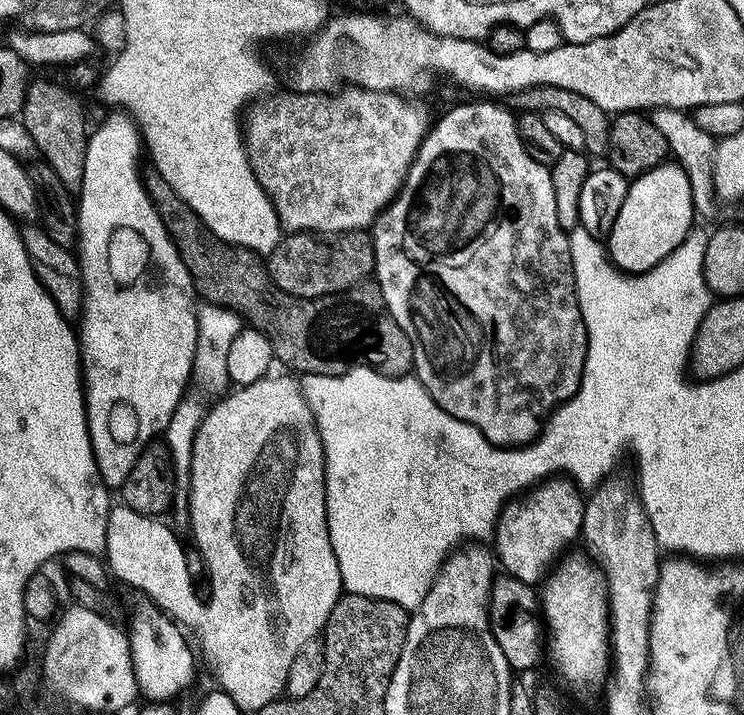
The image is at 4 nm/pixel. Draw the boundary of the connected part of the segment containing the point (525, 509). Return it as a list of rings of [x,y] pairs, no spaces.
[[[564,478],[535,485],[525,493],[525,496],[526,498],[519,497],[509,501],[501,508],[500,516],[496,520],[496,529],[492,535],[492,543],[494,542],[492,548],[497,563],[502,564],[512,576],[511,579],[525,586],[534,586],[545,579],[552,563],[562,554],[560,552],[570,542],[577,541],[581,535],[585,501],[579,487],[573,481]]]

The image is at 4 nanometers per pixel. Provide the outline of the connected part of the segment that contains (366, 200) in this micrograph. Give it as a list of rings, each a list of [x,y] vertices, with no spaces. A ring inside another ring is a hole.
[[[355,86],[341,87],[331,94],[304,94],[299,98],[291,90],[283,91],[247,105],[242,120],[248,160],[265,194],[272,200],[281,229],[319,236],[367,229],[400,191],[408,167],[428,135],[427,106],[419,104],[416,101],[419,99],[405,98],[395,92],[375,92]],[[375,188],[384,188],[384,192],[376,193]]]

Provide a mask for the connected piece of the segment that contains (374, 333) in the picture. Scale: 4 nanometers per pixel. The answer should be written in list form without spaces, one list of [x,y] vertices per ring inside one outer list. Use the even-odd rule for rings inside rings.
[[[145,167],[142,179],[152,205],[158,210],[158,218],[162,218],[162,226],[166,226],[166,234],[170,234],[190,274],[195,291],[199,295],[201,292],[205,301],[235,310],[251,327],[267,333],[277,361],[280,359],[297,368],[292,369],[297,373],[309,376],[333,375],[332,356],[336,360],[345,356],[352,360],[348,362],[359,362],[384,376],[407,376],[413,371],[410,338],[402,326],[394,322],[375,283],[365,282],[345,292],[316,296],[313,300],[282,292],[268,279],[265,261],[257,253],[223,244],[215,238],[204,240],[206,229],[198,214],[194,214],[192,207],[172,189],[170,182],[160,177],[157,168]],[[332,316],[340,320],[333,328]]]

